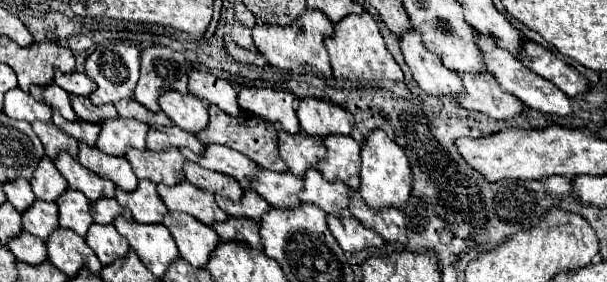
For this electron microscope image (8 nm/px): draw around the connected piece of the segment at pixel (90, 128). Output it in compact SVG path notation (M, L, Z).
M59 113L53 115L53 123L73 135L77 141L83 141L87 145L95 145L99 137L99 125L97 123L85 123L85 121L67 121Z

